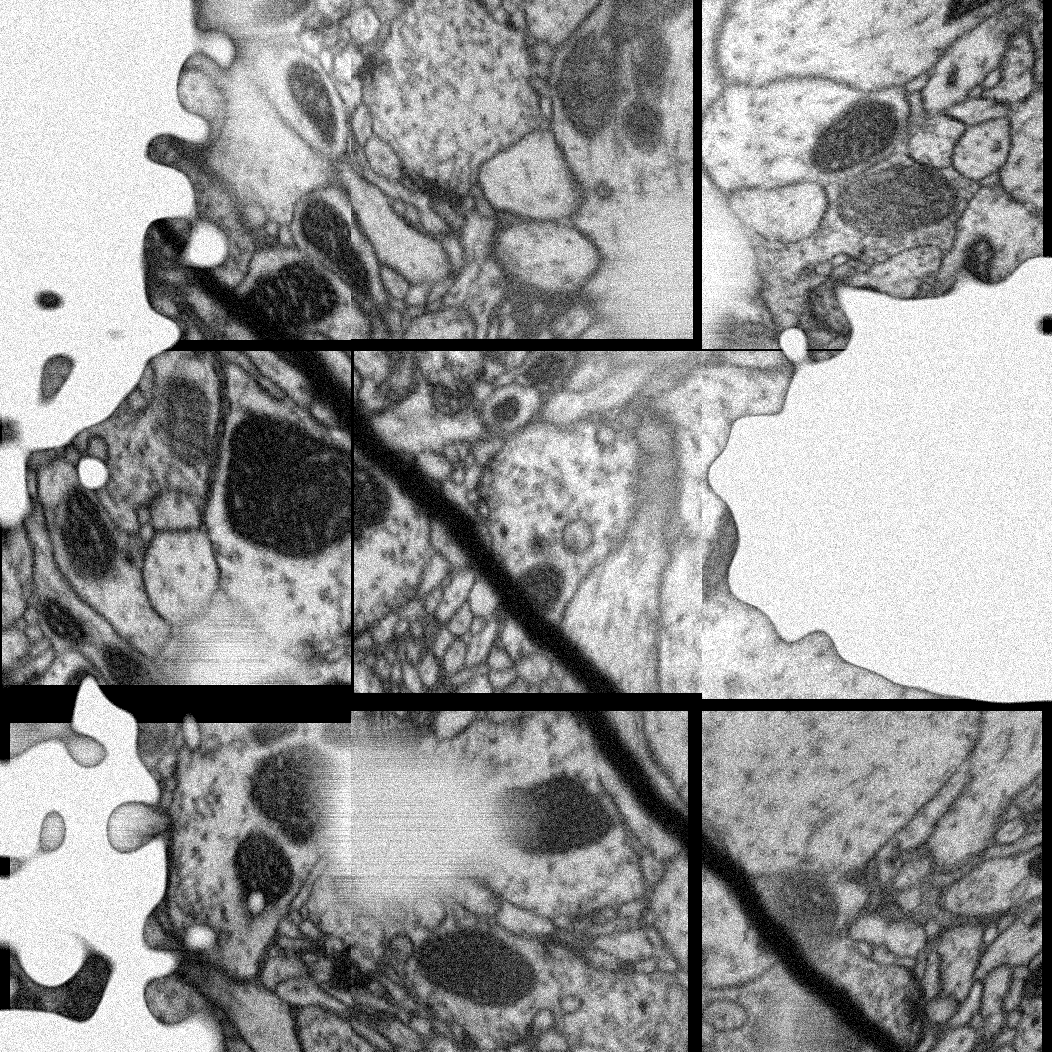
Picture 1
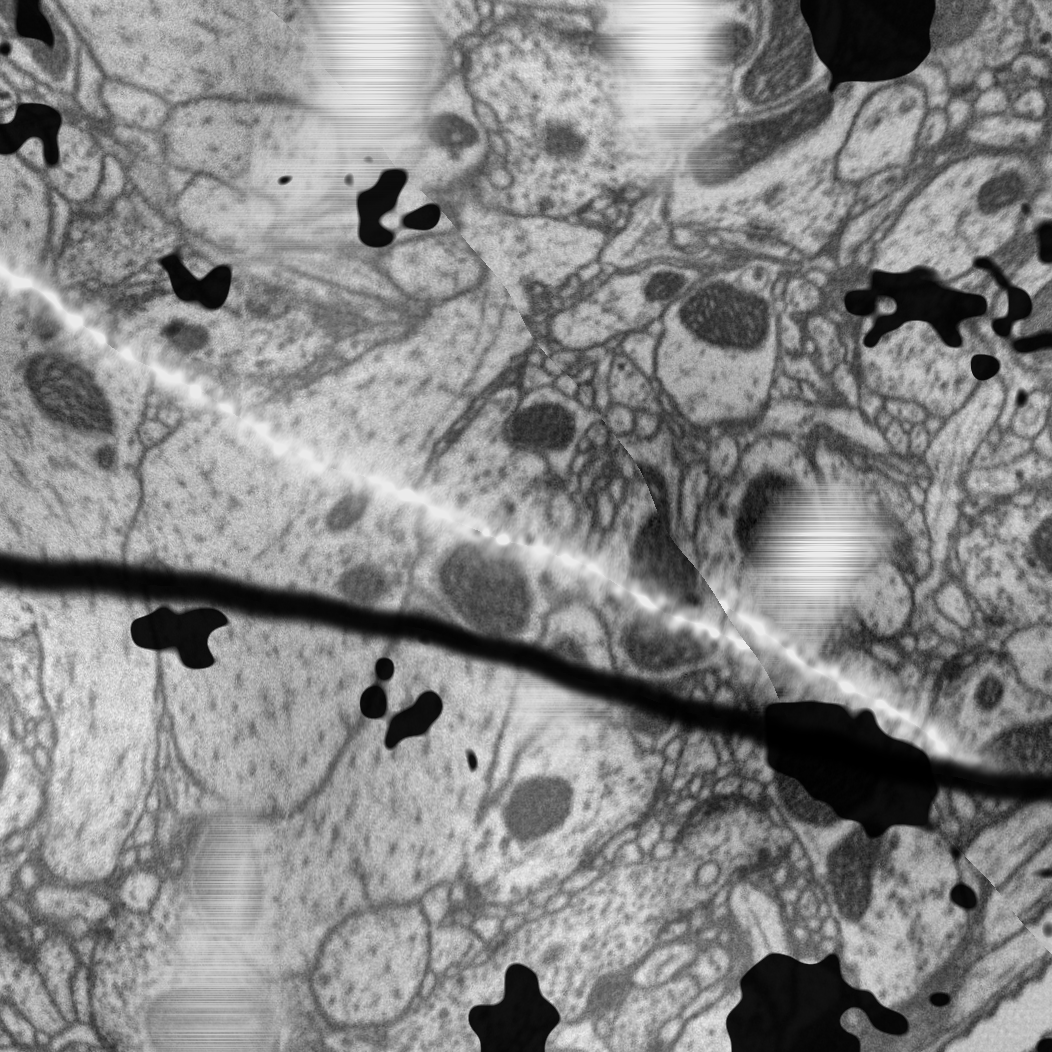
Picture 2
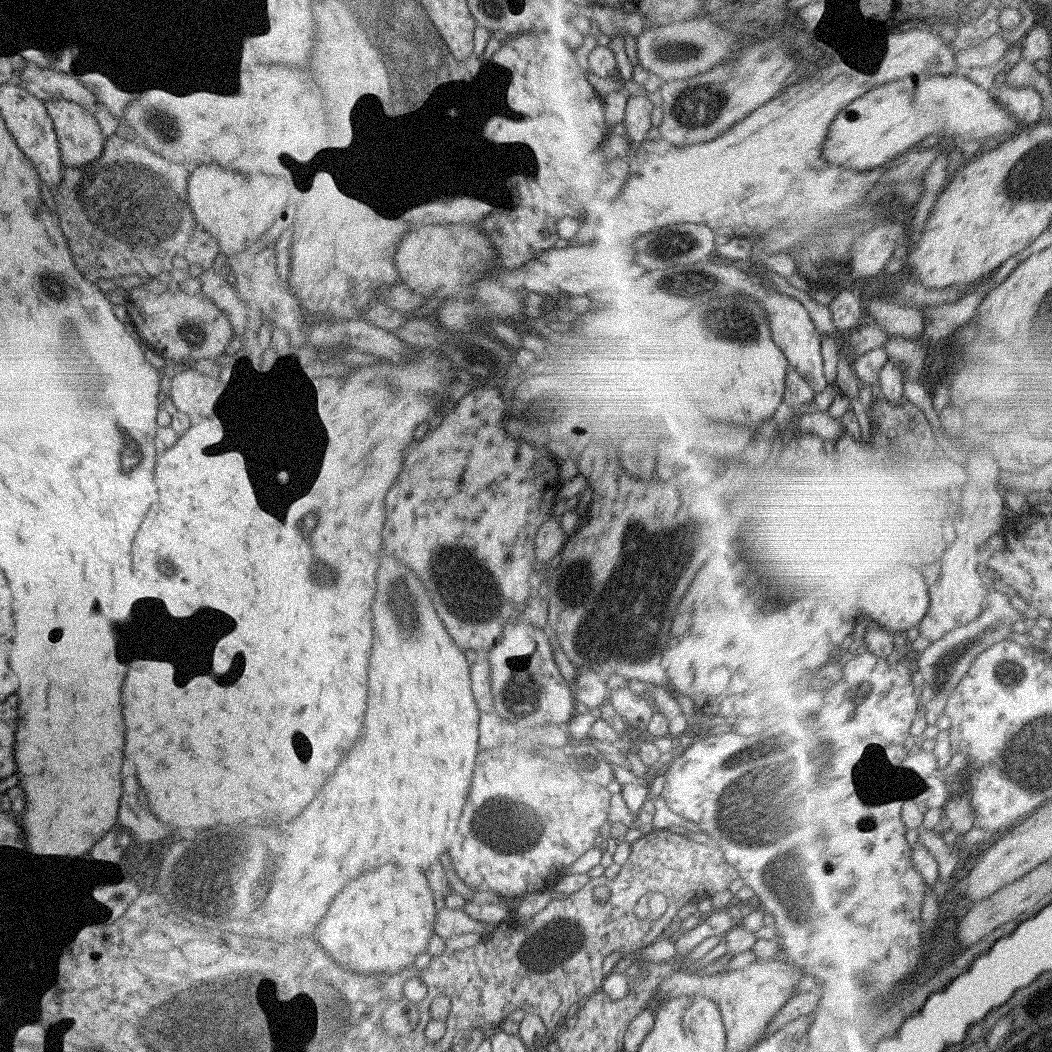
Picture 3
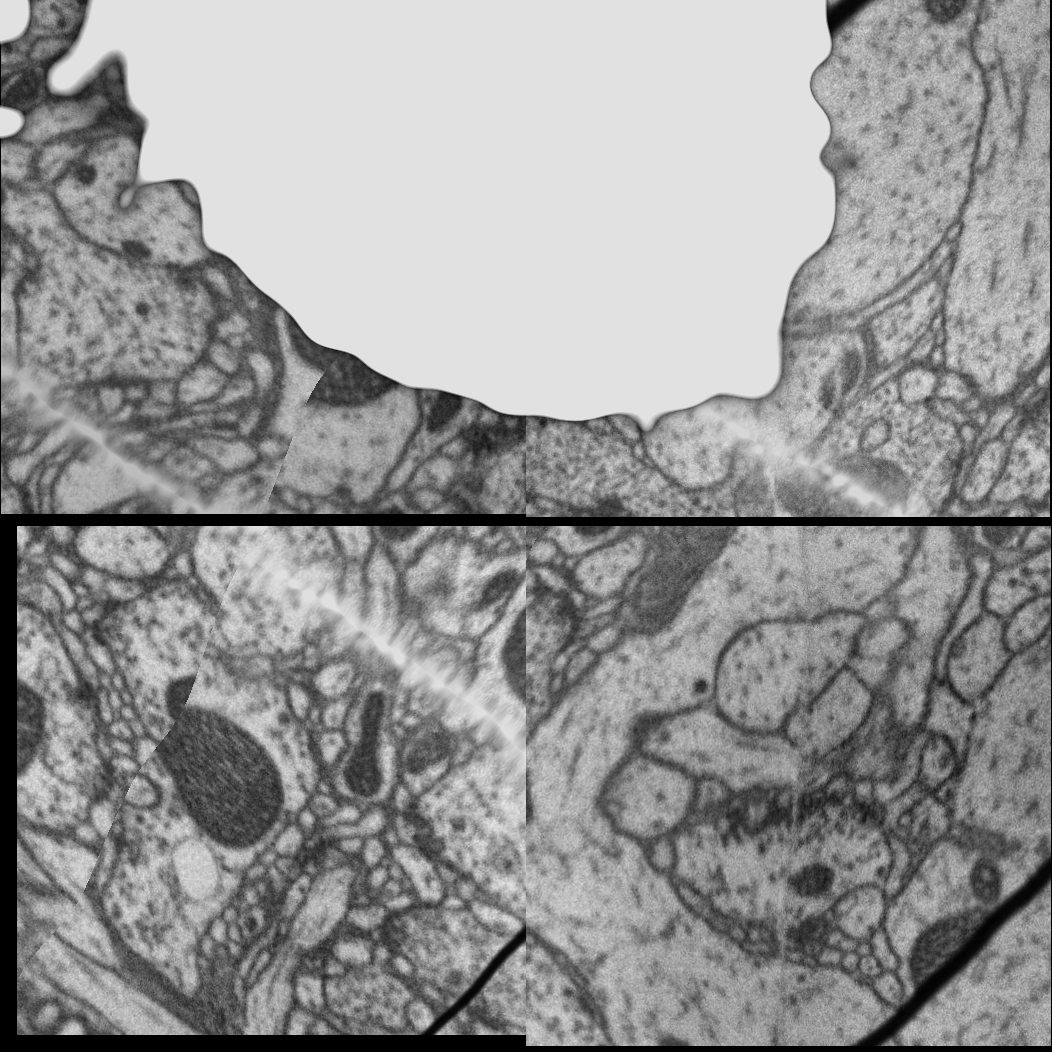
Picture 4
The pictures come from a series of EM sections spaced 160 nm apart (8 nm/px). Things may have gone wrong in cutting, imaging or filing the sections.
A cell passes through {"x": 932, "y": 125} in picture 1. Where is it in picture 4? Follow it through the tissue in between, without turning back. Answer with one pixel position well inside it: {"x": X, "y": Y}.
{"x": 973, "y": 665}

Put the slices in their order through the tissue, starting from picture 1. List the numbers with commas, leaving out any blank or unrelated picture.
1, 3, 2, 4

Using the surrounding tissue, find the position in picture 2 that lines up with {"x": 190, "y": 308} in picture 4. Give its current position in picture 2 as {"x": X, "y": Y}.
{"x": 848, "y": 328}

